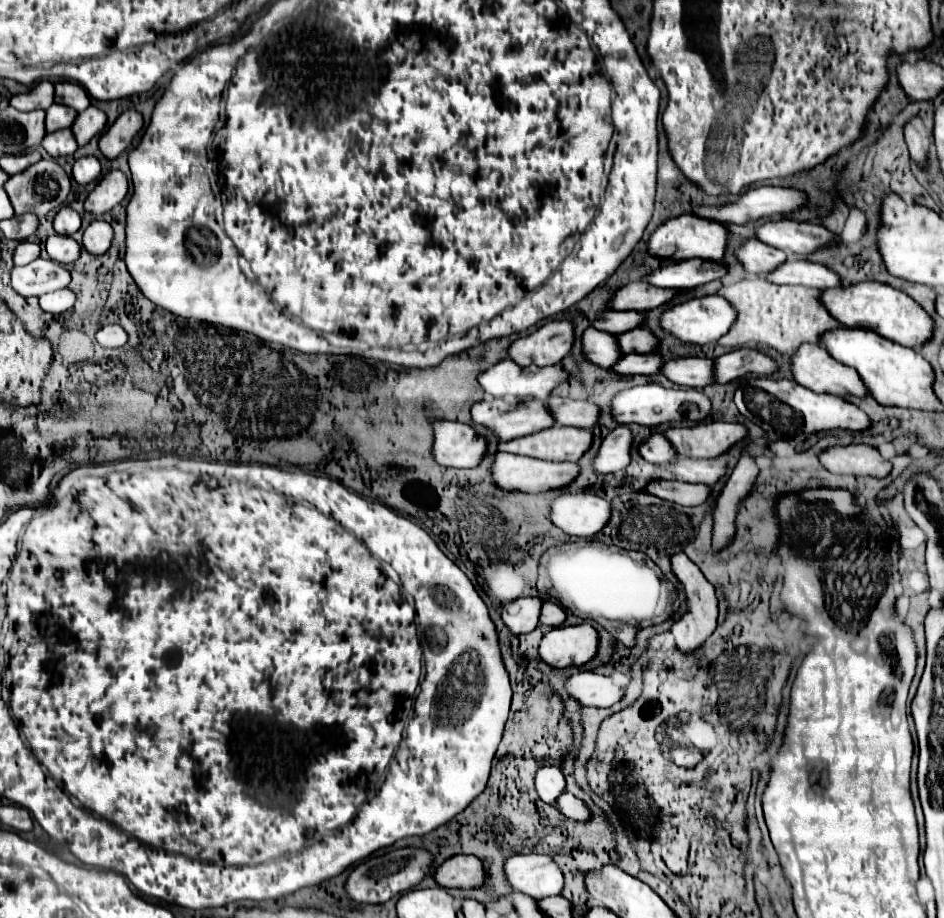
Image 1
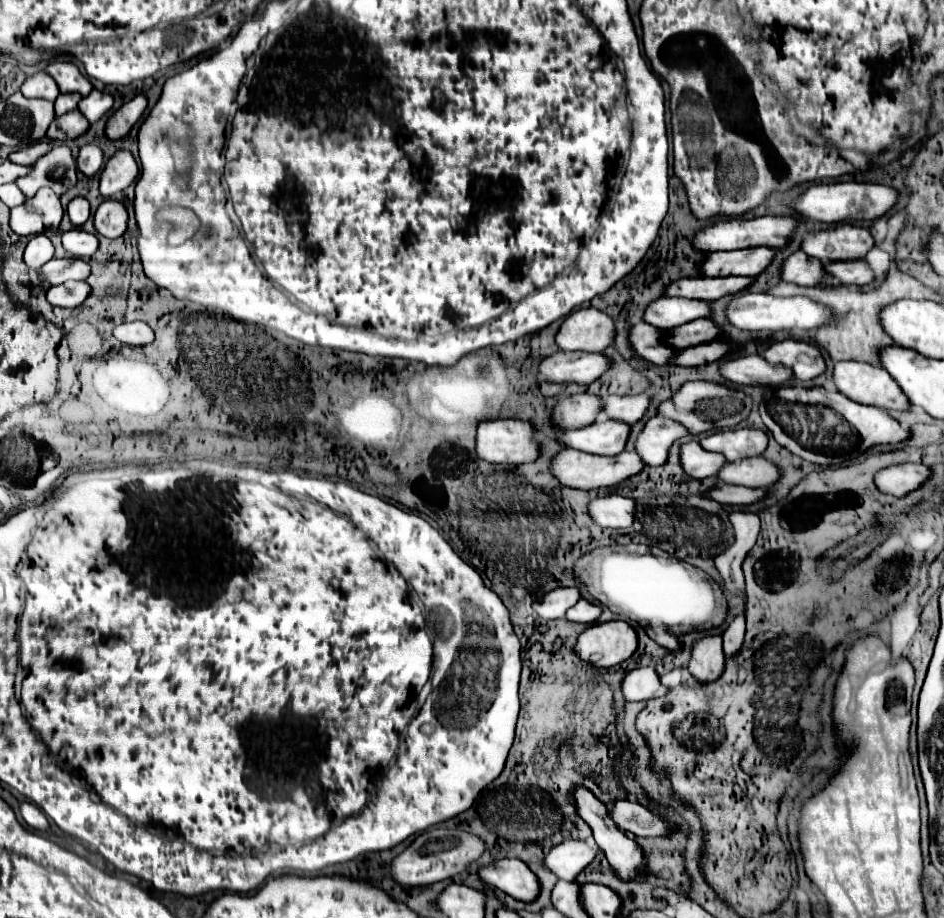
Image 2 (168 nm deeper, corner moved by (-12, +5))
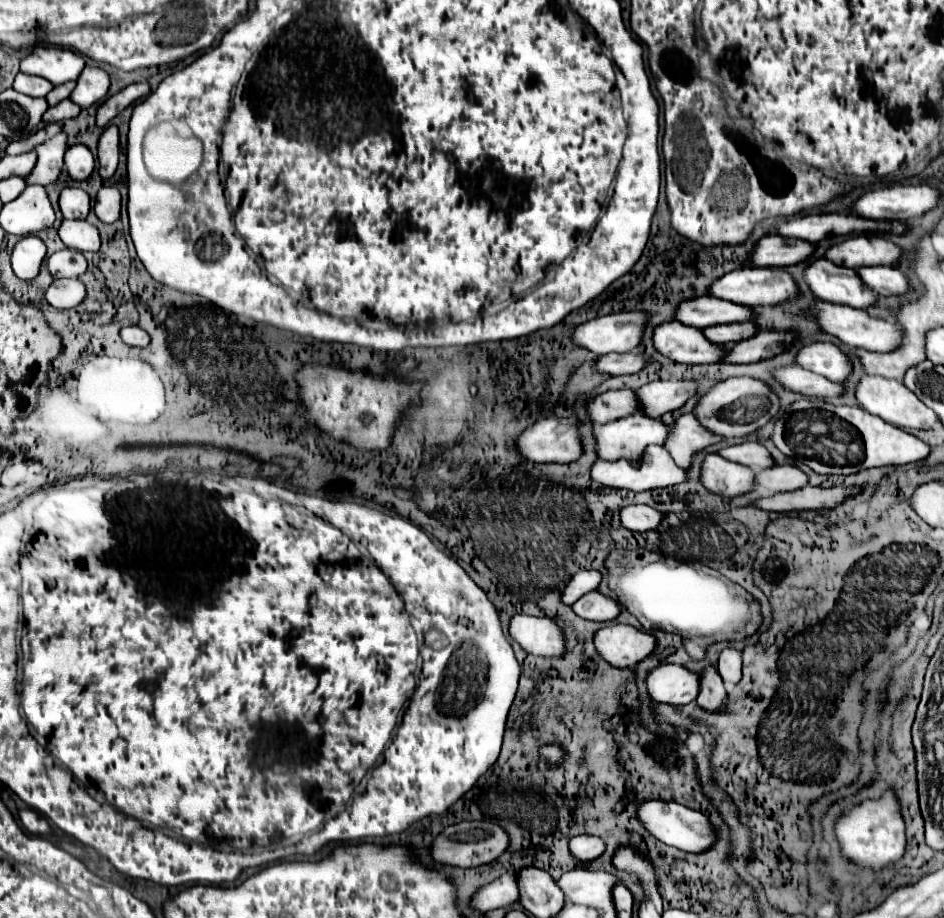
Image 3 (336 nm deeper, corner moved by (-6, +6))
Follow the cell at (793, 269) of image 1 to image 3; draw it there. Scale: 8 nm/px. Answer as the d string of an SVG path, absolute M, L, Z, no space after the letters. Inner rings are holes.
M867 266L859 268L861 280L881 296L905 296L909 294L909 278L893 266Z

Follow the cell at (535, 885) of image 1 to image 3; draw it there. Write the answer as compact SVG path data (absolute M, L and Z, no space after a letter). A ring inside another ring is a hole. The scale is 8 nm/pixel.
M581 834L571 838L569 848L573 852L575 858L579 860L595 860L605 852L605 840L601 836L593 836L593 834Z

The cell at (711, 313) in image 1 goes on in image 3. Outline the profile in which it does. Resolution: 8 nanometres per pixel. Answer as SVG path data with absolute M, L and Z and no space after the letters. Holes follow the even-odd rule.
M817 302L811 314L819 320L821 328L827 334L837 336L839 340L855 346L855 348L865 348L869 352L893 352L897 344L901 344L901 328L893 322L885 322L879 318L871 318L865 310L857 310L851 306L841 306L841 304L831 304L831 302Z

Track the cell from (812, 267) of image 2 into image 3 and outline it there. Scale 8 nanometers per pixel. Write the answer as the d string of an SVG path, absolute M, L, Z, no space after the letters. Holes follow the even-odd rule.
M825 258L815 260L805 270L805 278L813 294L825 302L867 310L869 306L877 304L879 298L871 288L861 284L855 268L843 268Z

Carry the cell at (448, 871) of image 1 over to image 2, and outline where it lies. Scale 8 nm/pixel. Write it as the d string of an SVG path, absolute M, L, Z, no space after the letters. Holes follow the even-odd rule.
M497 859L477 871L479 879L519 901L533 901L539 893L539 881L519 859Z

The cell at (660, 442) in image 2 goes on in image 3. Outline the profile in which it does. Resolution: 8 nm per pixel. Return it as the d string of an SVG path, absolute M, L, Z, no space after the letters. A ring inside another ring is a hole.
M681 414L677 422L673 424L673 430L669 434L669 440L665 448L673 456L675 464L689 470L693 464L693 456L697 452L707 450L713 444L723 442L725 438L709 432L701 422L697 420L695 414Z

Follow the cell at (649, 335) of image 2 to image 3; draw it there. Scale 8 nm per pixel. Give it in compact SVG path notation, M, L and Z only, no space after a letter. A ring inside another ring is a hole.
M665 322L665 324L657 326L655 334L653 334L653 342L655 342L655 348L661 354L665 354L667 358L671 358L675 362L683 362L683 364L715 364L715 362L723 362L725 352L729 352L727 346L709 342L701 328L687 326L687 324L681 324L681 322Z

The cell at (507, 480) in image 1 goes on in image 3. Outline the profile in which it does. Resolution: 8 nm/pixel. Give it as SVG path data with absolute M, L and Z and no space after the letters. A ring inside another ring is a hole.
M649 446L645 450L641 468L631 468L627 460L617 460L617 462L605 462L605 460L597 460L591 468L591 478L597 480L599 484L605 486L613 486L613 488L623 488L623 490L631 490L631 492L649 492L649 490L657 490L657 488L667 488L667 486L677 486L681 482L687 480L687 470L679 468L673 458L665 452L665 448L659 446Z

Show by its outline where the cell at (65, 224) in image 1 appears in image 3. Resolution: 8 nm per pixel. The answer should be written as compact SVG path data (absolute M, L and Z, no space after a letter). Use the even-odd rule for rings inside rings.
M63 188L59 196L59 208L65 218L87 218L89 194L81 188Z

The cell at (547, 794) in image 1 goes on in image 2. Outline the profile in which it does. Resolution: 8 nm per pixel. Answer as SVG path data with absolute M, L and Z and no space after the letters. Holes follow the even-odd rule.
M573 785L571 789L571 801L575 803L577 807L577 813L579 817L593 829L593 837L597 841L597 845L603 849L605 857L609 859L611 867L617 871L617 875L621 879L631 879L631 877L637 877L637 875L643 875L643 857L641 857L641 849L635 841L631 841L623 831L619 831L615 827L615 823L611 821L609 817L609 811L607 811L607 805L603 805L587 787L583 785Z

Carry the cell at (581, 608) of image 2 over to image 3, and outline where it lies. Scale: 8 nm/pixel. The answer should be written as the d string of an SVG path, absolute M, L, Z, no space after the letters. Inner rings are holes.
M593 590L585 596L581 596L575 604L573 610L577 616L585 620L595 620L595 622L611 622L619 616L621 606L613 596L605 596L599 590Z

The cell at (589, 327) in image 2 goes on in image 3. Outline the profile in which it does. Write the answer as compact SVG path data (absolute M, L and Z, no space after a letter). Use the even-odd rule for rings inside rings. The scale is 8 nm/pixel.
M619 312L595 318L575 328L573 340L583 348L589 348L595 356L611 352L631 352L639 348L645 326L649 324L649 312Z

